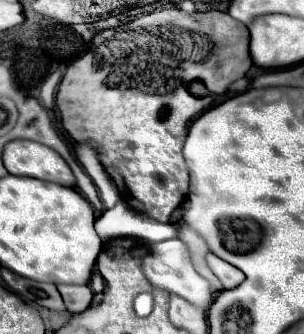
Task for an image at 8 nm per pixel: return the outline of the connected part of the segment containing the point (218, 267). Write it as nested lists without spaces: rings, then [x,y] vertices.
[[[209,253],[209,255],[207,255],[207,265],[209,265],[209,267],[211,267],[211,271],[219,277],[219,281],[223,283],[223,287],[225,287],[225,289],[235,289],[237,285],[241,285],[241,283],[245,281],[243,271],[239,271],[237,267],[233,267],[233,265],[225,263],[223,259],[219,259],[219,257],[217,257],[217,255],[213,255],[213,253]]]

